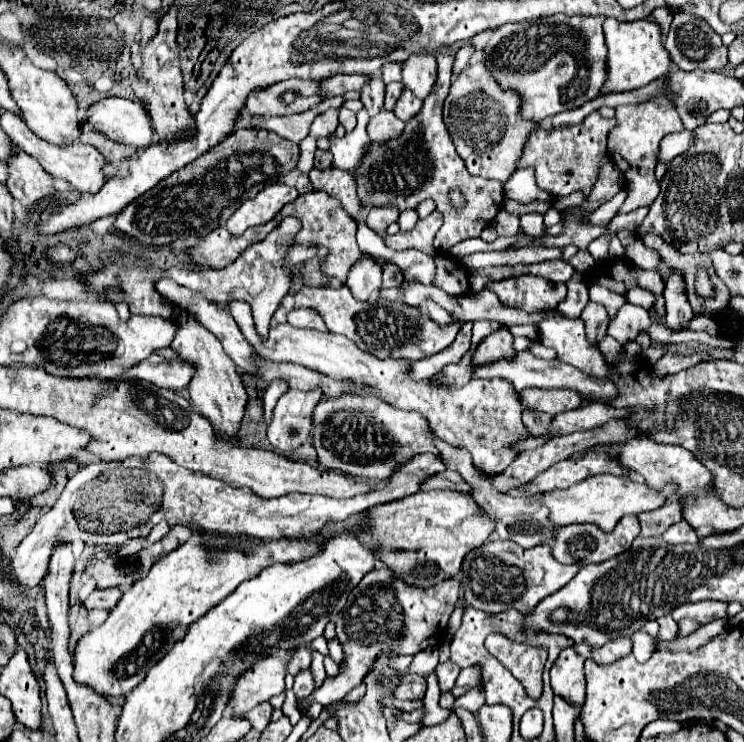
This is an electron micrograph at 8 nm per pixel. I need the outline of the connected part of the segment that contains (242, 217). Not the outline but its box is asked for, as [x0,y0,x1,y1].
[226,183,298,235]

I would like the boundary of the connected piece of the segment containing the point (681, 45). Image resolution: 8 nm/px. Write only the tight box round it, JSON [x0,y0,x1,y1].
[666,11,728,71]

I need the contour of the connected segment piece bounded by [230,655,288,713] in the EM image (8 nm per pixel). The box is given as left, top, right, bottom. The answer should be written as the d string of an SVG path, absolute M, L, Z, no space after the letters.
M266 657L254 665L254 669L246 671L238 677L238 685L234 689L234 697L230 699L230 709L234 713L246 713L262 701L284 691L284 677L286 677L286 663L288 659L282 657Z

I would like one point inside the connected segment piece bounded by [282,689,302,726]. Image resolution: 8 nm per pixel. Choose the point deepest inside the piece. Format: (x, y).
(289, 708)

